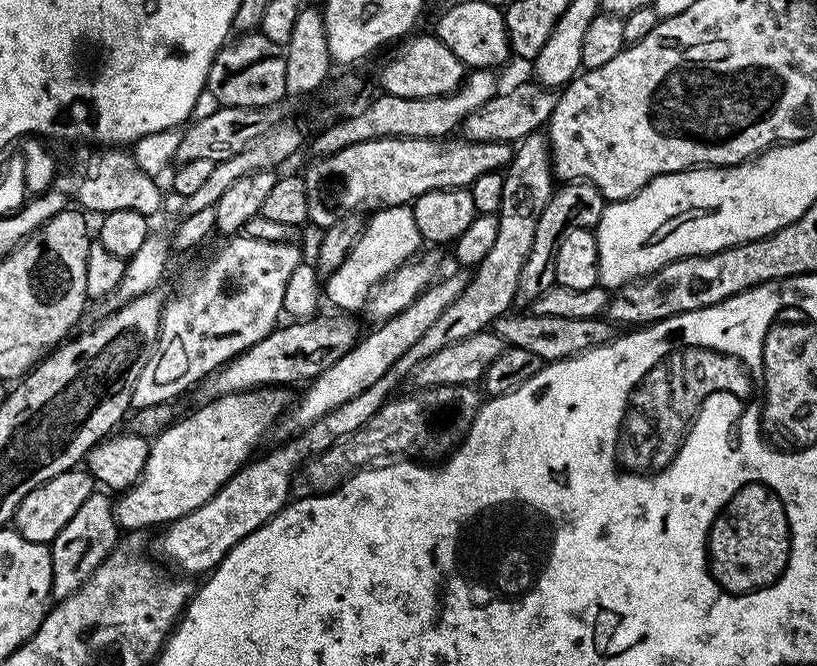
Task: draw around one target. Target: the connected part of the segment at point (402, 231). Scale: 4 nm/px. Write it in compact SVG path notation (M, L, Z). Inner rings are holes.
M393 204L373 211L368 222L363 225L360 235L348 250L348 256L341 265L327 273L322 292L333 304L333 309L352 314L355 308L363 309L369 292L392 272L398 270L421 251L420 231L414 222L411 207L406 204Z

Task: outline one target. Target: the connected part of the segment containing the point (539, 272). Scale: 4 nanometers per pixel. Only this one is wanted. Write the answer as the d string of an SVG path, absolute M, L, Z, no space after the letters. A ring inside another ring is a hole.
M568 182L553 191L546 210L542 210L542 218L538 218L538 230L534 230L534 246L530 246L526 266L522 266L522 274L518 278L517 305L531 306L538 298L542 298L542 294L552 289L556 284L554 258L566 230L568 228L595 229L596 223L604 213L605 203L603 194L587 182Z

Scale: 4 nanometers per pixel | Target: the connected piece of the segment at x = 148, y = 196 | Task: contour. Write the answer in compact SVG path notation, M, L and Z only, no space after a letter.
M106 148L104 158L92 158L85 163L84 168L90 171L90 176L81 179L79 187L74 190L80 205L89 213L98 212L100 216L108 215L114 210L132 209L144 216L153 217L163 207L164 192L155 184L155 179L141 171L134 162L131 153L122 148Z

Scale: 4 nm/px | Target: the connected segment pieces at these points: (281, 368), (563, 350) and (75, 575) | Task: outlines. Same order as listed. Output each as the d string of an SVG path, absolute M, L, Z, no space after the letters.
M320 314L315 318L303 319L301 322L288 322L285 328L283 326L273 328L270 334L266 334L266 338L254 342L254 346L240 352L227 364L221 365L212 376L207 377L200 386L203 396L201 399L209 402L220 397L229 396L232 393L252 391L255 388L289 386L288 384L296 384L299 380L304 380L303 382L311 381L318 374L322 374L327 368L334 366L334 362L338 362L338 358L342 358L344 354L351 350L358 339L356 324L352 321L352 318L344 314L332 315L336 316L322 316Z
M505 314L496 321L494 331L505 345L510 348L530 350L530 354L538 354L542 362L569 360L581 356L600 344L607 344L613 339L613 325L605 319L583 320L582 318L550 318L549 316L512 316Z
M95 490L50 543L52 596L57 601L74 595L100 569L112 549L117 547L116 532L118 533L118 525L113 497L107 491Z

